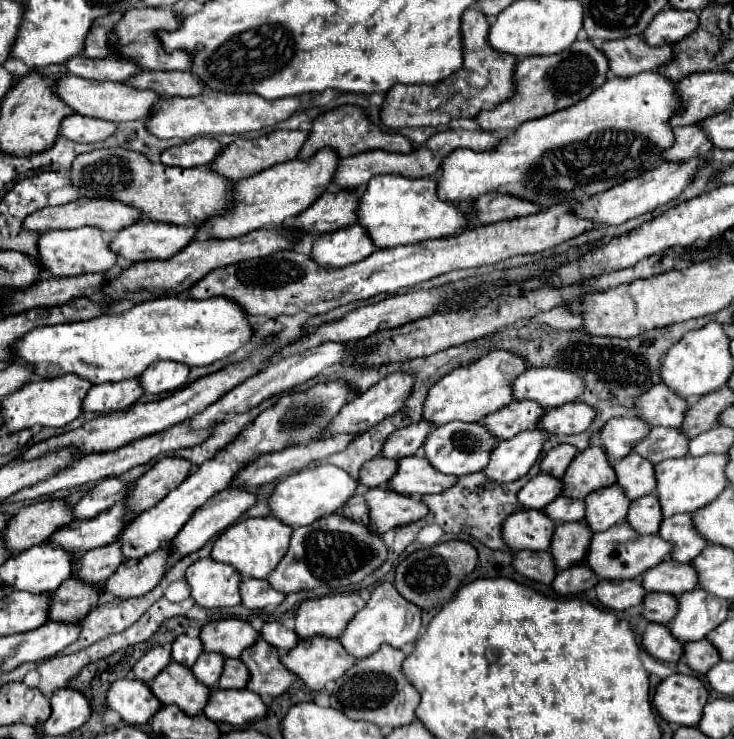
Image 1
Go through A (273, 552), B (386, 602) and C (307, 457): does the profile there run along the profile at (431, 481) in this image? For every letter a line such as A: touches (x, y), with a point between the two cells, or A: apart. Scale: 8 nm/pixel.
A: apart
B: apart
C: apart

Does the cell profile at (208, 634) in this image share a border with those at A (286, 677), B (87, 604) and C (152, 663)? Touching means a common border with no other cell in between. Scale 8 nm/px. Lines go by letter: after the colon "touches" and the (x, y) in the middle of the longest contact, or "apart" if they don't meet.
A: touches (248, 647)
B: apart
C: apart

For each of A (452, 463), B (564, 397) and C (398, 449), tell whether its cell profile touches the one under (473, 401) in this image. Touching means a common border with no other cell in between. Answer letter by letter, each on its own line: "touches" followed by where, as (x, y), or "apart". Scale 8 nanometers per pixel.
A: touches (457, 421)
B: touches (513, 380)
C: touches (428, 420)

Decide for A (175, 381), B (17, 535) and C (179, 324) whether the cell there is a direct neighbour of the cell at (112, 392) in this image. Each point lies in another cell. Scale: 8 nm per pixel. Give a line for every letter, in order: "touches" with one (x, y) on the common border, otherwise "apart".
A: touches (140, 385)
B: apart
C: touches (114, 381)

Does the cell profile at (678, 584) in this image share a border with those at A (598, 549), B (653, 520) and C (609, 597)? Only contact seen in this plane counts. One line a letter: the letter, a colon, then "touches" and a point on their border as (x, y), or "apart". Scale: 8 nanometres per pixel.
A: touches (653, 566)
B: apart
C: touches (642, 585)

